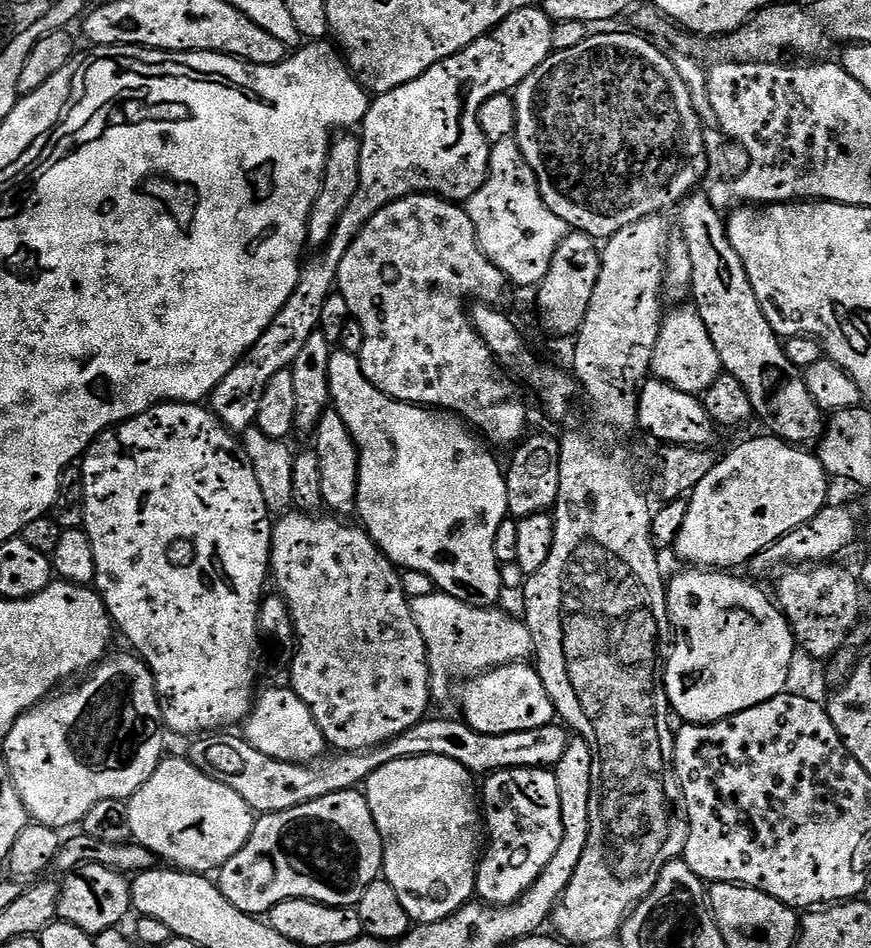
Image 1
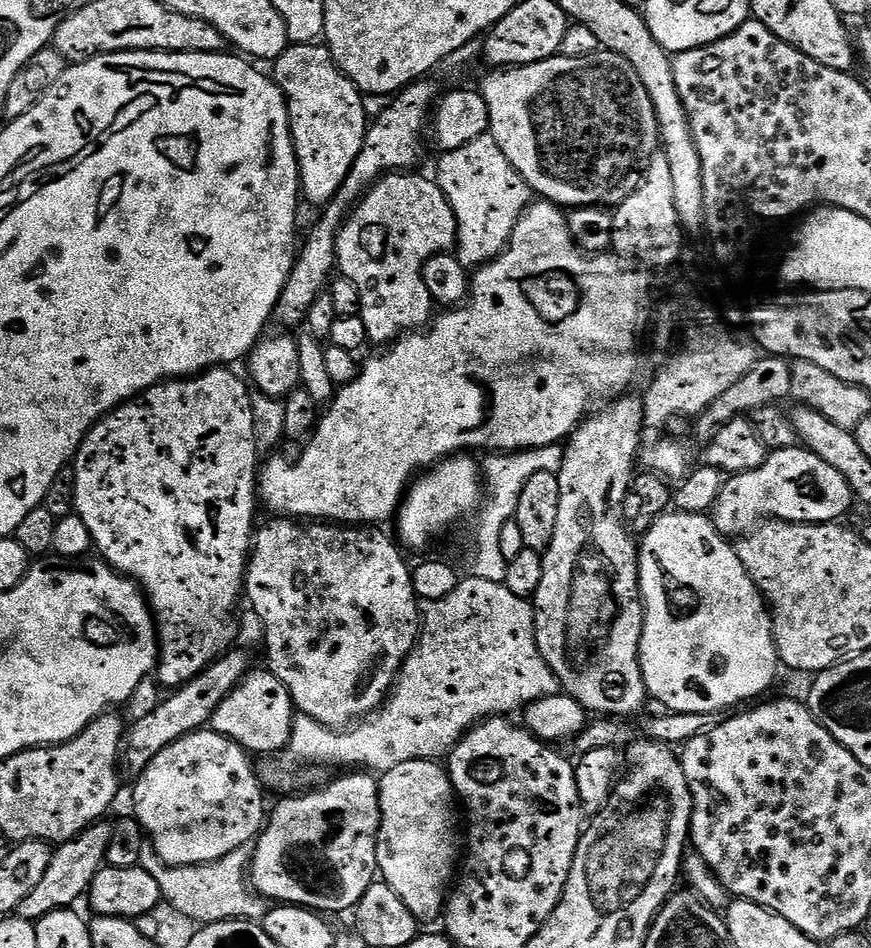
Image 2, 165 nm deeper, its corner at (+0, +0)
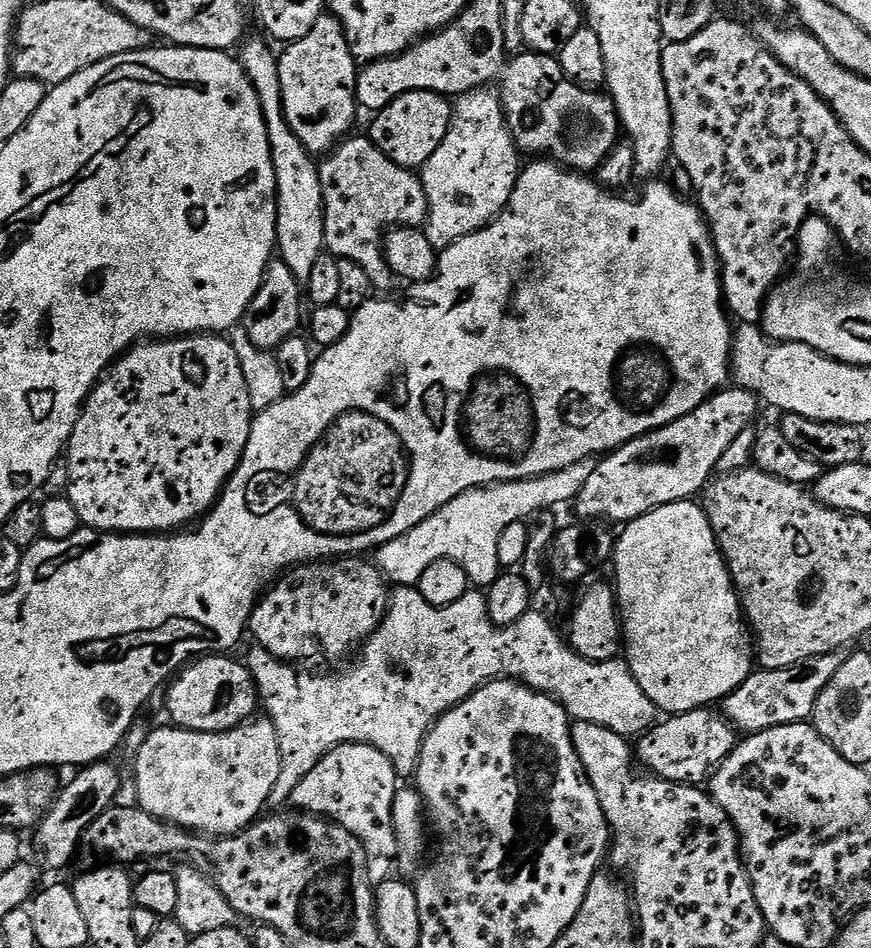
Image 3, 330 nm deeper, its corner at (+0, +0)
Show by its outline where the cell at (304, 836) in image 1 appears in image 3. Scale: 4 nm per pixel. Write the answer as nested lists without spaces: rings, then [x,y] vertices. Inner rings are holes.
[[[339,744],[294,786],[290,804],[293,809],[327,818],[353,832],[368,849],[368,876],[373,885],[378,885],[397,871],[400,859],[392,817],[398,791],[396,780],[396,768],[382,750],[369,744]]]

